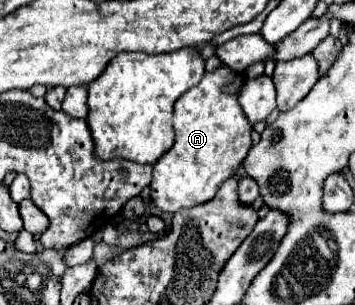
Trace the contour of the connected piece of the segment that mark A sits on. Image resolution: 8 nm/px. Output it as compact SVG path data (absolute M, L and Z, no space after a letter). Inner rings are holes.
M219 65L215 71L207 71L197 87L191 87L175 101L175 143L173 147L159 157L153 167L153 181L151 181L151 197L155 205L165 213L175 213L179 209L191 209L215 197L217 187L243 163L251 149L251 125L249 119L243 115L239 107L239 93L227 93L225 89L239 79L237 71Z

